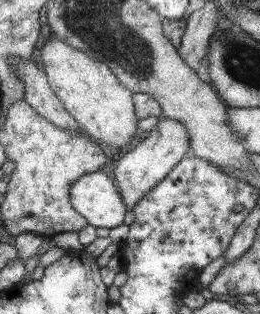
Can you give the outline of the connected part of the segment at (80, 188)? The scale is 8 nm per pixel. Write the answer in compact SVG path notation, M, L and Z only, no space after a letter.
M99 169L80 176L72 184L71 205L95 228L115 228L125 214L118 190Z

